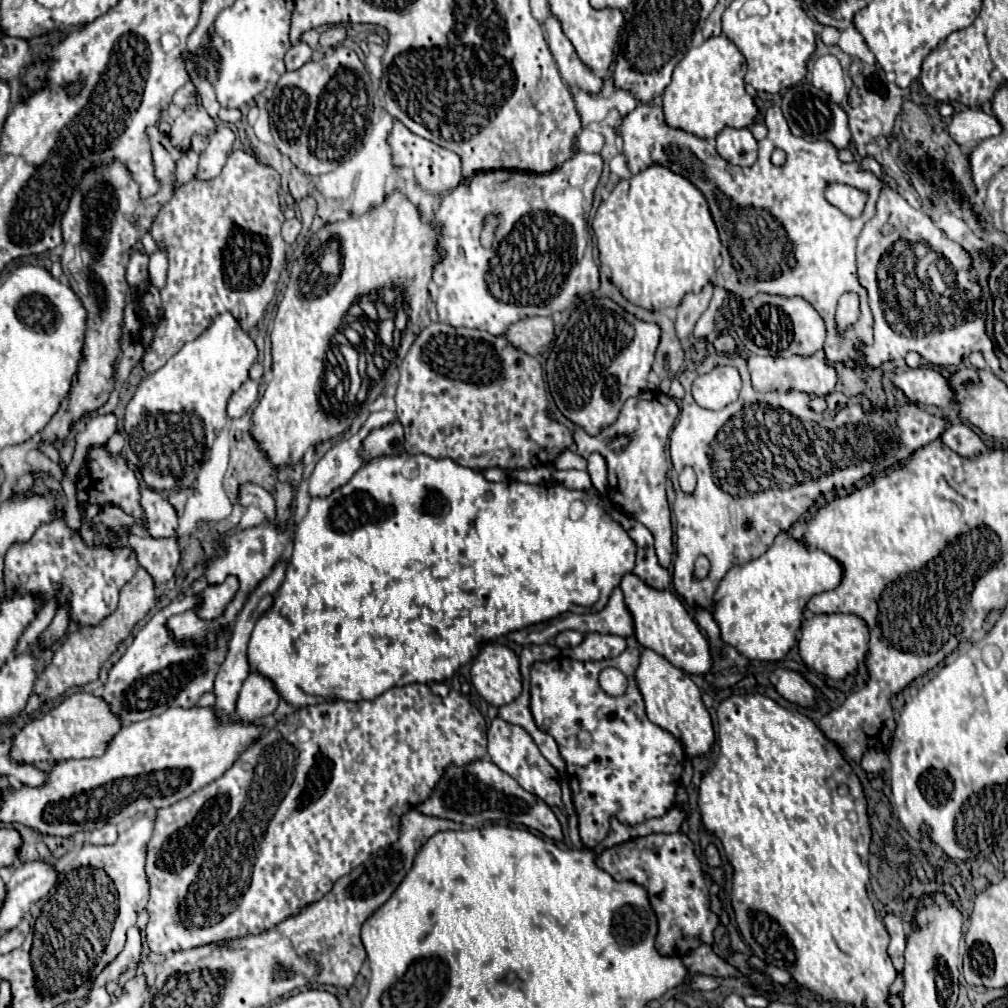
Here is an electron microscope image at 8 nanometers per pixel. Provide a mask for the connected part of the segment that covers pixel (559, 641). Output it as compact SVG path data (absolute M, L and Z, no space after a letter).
M562 631L554 641L556 641L556 645L558 645L560 649L566 649L566 647L576 647L576 645L580 645L582 639L584 639L584 635L578 633L578 631Z

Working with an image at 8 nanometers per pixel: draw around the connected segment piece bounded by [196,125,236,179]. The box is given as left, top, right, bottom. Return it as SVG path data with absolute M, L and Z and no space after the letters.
M218 125L216 131L210 135L210 145L206 147L204 153L200 153L200 163L198 163L198 179L214 179L220 175L228 155L232 153L232 145L234 145L234 133L224 127Z

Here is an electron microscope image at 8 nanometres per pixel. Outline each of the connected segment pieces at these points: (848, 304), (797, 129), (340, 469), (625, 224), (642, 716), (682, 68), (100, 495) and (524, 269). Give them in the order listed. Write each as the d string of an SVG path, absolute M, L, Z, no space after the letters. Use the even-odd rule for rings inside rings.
M844 293L836 307L836 333L842 335L860 319L860 299L856 293Z
M796 83L794 87L786 89L782 95L782 111L788 121L792 135L802 137L806 141L830 141L836 149L846 149L850 143L850 129L848 129L848 115L840 105L830 101L830 97L816 89L812 83Z
M382 411L382 413L372 413L362 429L356 435L350 435L348 439L336 443L314 467L310 479L308 479L308 495L310 497L328 497L332 489L340 489L344 481L350 481L352 473L360 469L362 457L360 457L360 445L362 439L368 435L370 429L388 425L396 419L394 413Z
M652 165L630 179L622 179L610 193L608 201L600 203L592 229L596 235L600 261L610 269L612 283L630 303L638 307L652 311L678 307L686 293L700 293L700 289L714 277L716 259L720 255L720 239L708 203L688 179L666 167Z
M626 649L616 659L604 661L576 661L570 657L554 657L550 661L540 661L532 665L532 689L530 689L530 707L536 725L550 733L558 743L560 755L566 763L566 771L570 777L576 777L578 783L570 783L572 803L578 813L580 837L586 847L596 847L610 829L610 819L616 817L620 823L636 825L652 817L662 817L676 799L676 787L680 783L682 765L684 765L684 749L676 737L668 731L654 725L644 711L644 701L636 685L636 667L640 661L638 649ZM606 667L620 669L628 679L628 689L622 697L606 695L598 685L598 673ZM580 733L588 733L588 741L580 741Z
M724 35L706 39L676 65L668 89L664 89L664 121L700 139L714 139L720 129L742 129L754 123L758 107L744 89L744 55Z
M94 447L88 453L88 463L80 473L80 479L76 483L78 489L78 503L80 505L88 505L88 503L98 503L98 505L108 505L114 503L118 507L122 507L126 513L130 513L136 521L140 521L140 517L144 515L142 507L140 507L140 491L138 491L138 477L132 469L128 469L128 463L124 459L124 455L118 455L118 459L112 459L110 453L106 451L106 447Z
M578 153L574 155L572 159L568 159L562 167L558 167L556 171L552 173L544 173L544 175L538 175L538 173L524 173L524 171L484 171L484 173L476 173L468 179L462 179L460 185L456 189L452 189L440 203L434 219L432 219L432 225L434 227L440 227L440 235L438 235L438 253L442 251L444 255L440 257L440 261L434 265L434 281L438 285L438 299L436 299L436 307L438 307L438 317L440 317L440 323L448 323L452 327L468 327L468 329L484 329L492 335L506 335L506 329L508 325L524 319L524 317L530 317L530 315L552 315L552 313L560 313L564 309L568 309L578 297L582 295L588 295L588 293L594 293L598 287L600 287L600 279L598 277L586 277L586 275L580 275L580 261L584 259L586 251L588 251L588 239L590 239L590 233L588 233L588 223L586 223L586 241L584 241L584 217L586 219L586 211L590 211L592 208L592 199L594 199L594 191L596 191L596 185L600 181L600 175L602 175L602 157L600 155L588 155L588 153ZM488 213L498 213L500 217L500 227L496 231L496 237L494 237L494 245L492 249L484 249L480 245L480 231L482 231L482 225L484 225L484 219Z

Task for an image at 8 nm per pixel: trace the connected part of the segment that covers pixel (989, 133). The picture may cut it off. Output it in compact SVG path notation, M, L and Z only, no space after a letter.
M964 109L960 113L954 113L954 119L948 123L948 133L960 147L968 143L974 145L998 135L1000 131L1000 121L982 109Z

